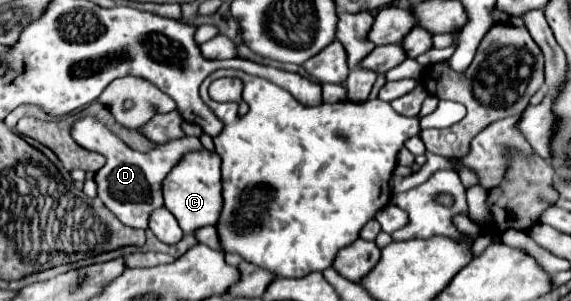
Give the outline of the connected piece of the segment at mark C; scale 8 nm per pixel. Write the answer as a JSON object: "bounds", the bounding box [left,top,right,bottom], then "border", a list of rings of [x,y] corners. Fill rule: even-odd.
{"bounds":[164,149,222,233],"border":[[[196,149],[186,153],[174,167],[172,173],[164,179],[164,205],[178,219],[184,233],[194,233],[198,227],[216,225],[222,209],[220,195],[220,157],[208,149]]]}

